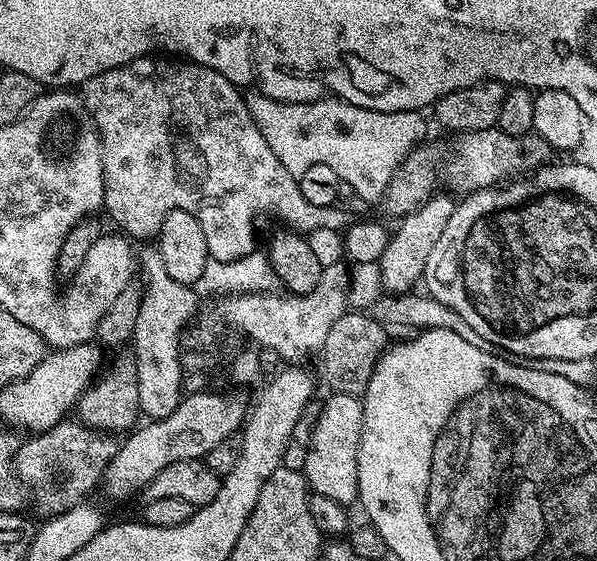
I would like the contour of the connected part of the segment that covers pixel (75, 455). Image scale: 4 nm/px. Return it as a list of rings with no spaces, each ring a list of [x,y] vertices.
[[[65,420],[21,441],[16,453],[16,475],[28,489],[31,505],[36,505],[41,519],[52,518],[83,503],[95,486],[97,489],[104,470],[120,447],[120,442],[112,438],[115,437],[111,433],[91,430],[79,420]]]

